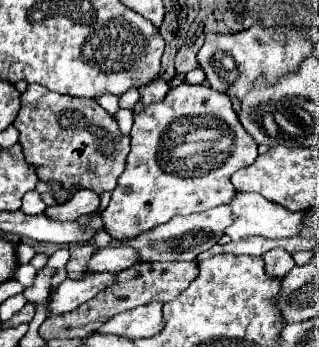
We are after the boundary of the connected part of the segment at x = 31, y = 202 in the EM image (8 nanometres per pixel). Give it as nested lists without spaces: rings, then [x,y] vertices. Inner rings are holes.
[[[36,190],[29,191],[22,198],[21,210],[28,215],[44,213],[47,205],[41,200],[40,194]]]

